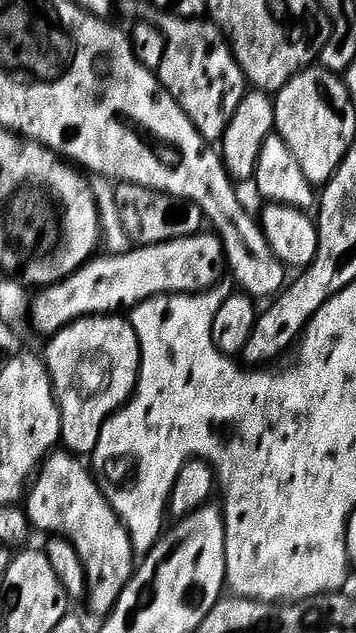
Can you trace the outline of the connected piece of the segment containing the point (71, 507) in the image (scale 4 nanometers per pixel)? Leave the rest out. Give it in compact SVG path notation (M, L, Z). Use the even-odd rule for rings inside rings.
M50 454L39 467L23 509L29 515L34 531L66 538L75 552L79 552L79 560L83 560L85 569L89 610L93 614L108 616L115 608L123 588L127 588L133 578L135 555L131 536L119 515L113 511L113 505L106 498L94 471L81 462L84 461L76 454Z

